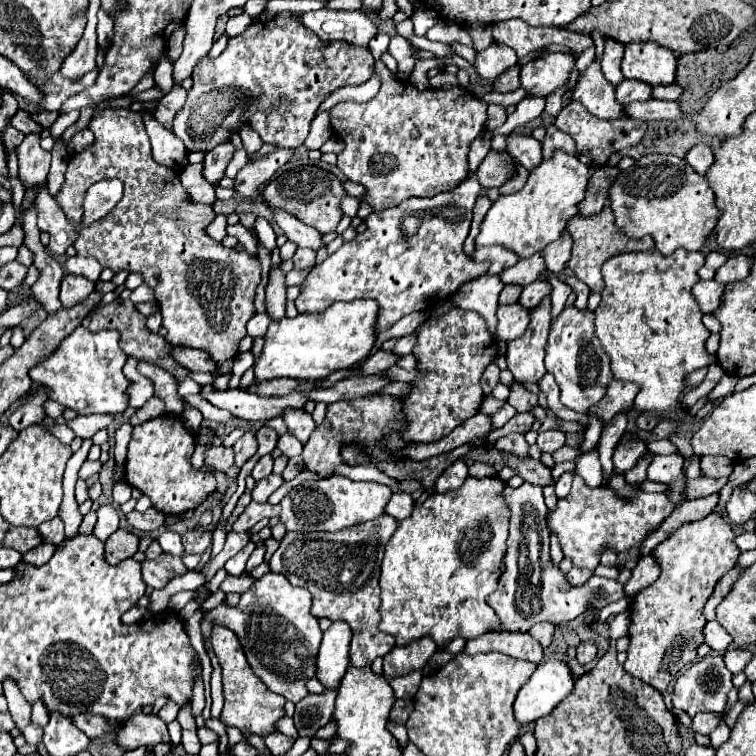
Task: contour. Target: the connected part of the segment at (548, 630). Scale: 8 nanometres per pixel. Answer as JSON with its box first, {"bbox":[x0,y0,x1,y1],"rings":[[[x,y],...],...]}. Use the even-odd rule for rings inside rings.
{"bbox":[530,622,554,646],"rings":[[[538,622],[530,628],[530,634],[542,644],[542,646],[548,646],[550,640],[552,640],[552,634],[554,634],[554,624],[550,622]]]}

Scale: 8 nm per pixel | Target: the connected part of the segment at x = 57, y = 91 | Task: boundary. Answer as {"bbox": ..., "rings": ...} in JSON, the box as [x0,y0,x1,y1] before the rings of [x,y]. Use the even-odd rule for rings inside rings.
{"bbox":[38,70,98,110],"rings":[[[98,70],[90,72],[88,76],[84,76],[84,78],[78,80],[78,82],[70,82],[70,80],[66,80],[66,78],[62,78],[60,72],[58,72],[58,76],[46,80],[46,84],[38,86],[38,88],[46,94],[46,98],[44,98],[44,102],[40,104],[40,108],[42,108],[42,110],[58,110],[58,106],[62,106],[70,96],[76,96],[78,92],[90,88],[90,86],[96,82],[96,78],[98,78]]]}

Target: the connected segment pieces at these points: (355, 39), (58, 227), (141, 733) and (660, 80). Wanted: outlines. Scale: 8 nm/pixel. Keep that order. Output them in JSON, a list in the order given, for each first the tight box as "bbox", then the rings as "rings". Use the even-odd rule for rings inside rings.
[{"bbox":[298,10,376,46],"rings":[[[316,10],[302,12],[298,20],[318,34],[320,40],[344,40],[354,46],[368,46],[376,36],[376,24],[362,10]]]},{"bbox":[34,186,76,258],"rings":[[[38,186],[34,196],[34,208],[38,214],[38,228],[44,232],[50,232],[48,252],[54,258],[64,256],[66,248],[72,246],[76,240],[76,230],[66,220],[62,208],[58,206],[58,202],[54,200],[54,196],[48,192],[46,186]]]},{"bbox":[116,714,170,750],"rings":[[[134,714],[132,720],[126,720],[116,736],[116,742],[126,748],[134,750],[138,746],[156,746],[156,744],[170,744],[168,726],[156,714]]]},{"bbox":[622,44,678,86],"rings":[[[626,44],[622,74],[624,78],[640,80],[652,86],[674,84],[676,82],[678,58],[672,50],[660,44]]]}]

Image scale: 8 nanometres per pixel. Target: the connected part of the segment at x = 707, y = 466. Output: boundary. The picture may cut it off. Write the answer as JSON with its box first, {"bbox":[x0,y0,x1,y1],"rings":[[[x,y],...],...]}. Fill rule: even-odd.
{"bbox":[700,456,734,478],"rings":[[[702,456],[702,460],[700,460],[702,474],[706,474],[710,478],[730,476],[732,468],[734,468],[734,464],[730,460],[726,460],[726,456]]]}

